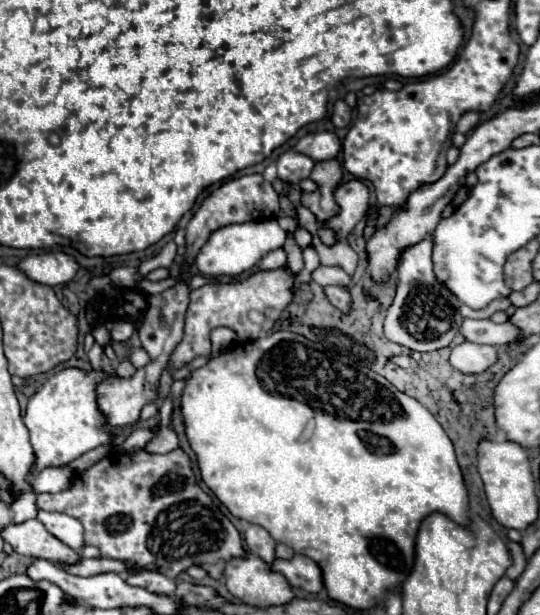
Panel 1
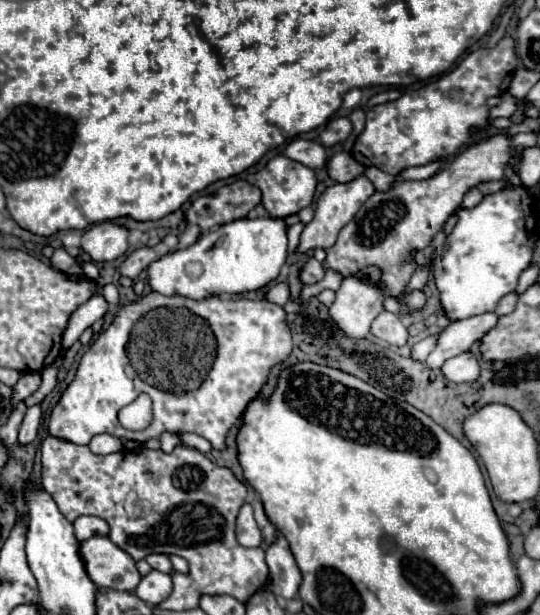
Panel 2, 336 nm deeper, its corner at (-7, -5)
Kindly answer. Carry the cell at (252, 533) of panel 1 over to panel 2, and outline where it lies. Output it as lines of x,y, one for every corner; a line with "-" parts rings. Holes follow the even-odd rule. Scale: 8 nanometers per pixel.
243,503
241,509
239,509
235,533
237,533
237,541
243,547
259,547
263,543
261,531
259,531
255,519
253,519
253,507
249,503

